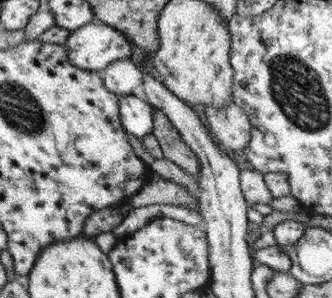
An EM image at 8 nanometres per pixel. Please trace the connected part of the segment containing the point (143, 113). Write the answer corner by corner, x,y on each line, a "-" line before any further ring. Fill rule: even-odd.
137,92
118,96
118,118
122,131
134,135
140,141
153,127
153,110

